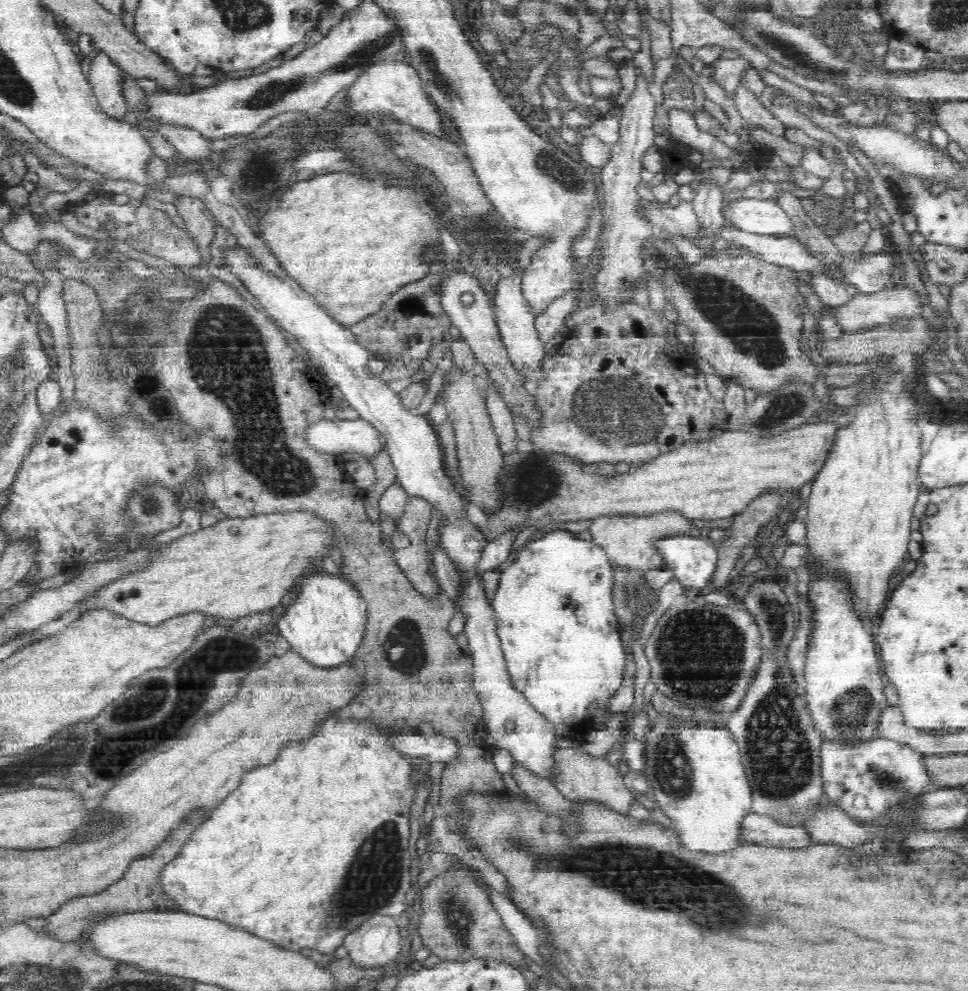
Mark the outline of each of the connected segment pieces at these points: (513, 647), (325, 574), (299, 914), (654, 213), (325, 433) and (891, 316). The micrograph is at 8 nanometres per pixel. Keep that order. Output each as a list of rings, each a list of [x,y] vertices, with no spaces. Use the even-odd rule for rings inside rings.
[[[557,529],[557,531],[547,534],[542,540],[530,541],[528,546],[517,552],[517,555],[513,555],[509,562],[501,568],[501,577],[492,604],[497,618],[497,633],[501,640],[501,647],[505,654],[510,676],[514,680],[514,686],[524,694],[524,697],[534,706],[536,711],[557,726],[561,736],[564,736],[567,740],[575,741],[582,747],[589,732],[600,731],[608,724],[612,724],[614,716],[618,714],[610,712],[608,706],[610,706],[610,698],[614,698],[616,692],[622,686],[627,653],[624,651],[624,645],[622,645],[623,641],[620,637],[622,630],[616,618],[615,604],[612,601],[615,568],[601,546],[598,546],[593,540],[586,541],[578,538],[575,533],[566,531],[566,529]]]
[[[333,569],[319,570],[303,578],[299,597],[287,608],[278,623],[279,634],[290,644],[291,651],[302,656],[312,666],[331,669],[353,659],[361,647],[367,629],[367,606],[357,589],[337,576]]]
[[[334,717],[316,720],[310,728],[310,737],[303,740],[284,740],[283,746],[275,754],[272,764],[262,764],[258,768],[250,768],[242,776],[242,780],[236,790],[230,792],[222,802],[214,808],[214,816],[210,818],[210,824],[202,828],[202,832],[194,832],[194,838],[186,848],[182,848],[180,856],[170,862],[164,870],[164,889],[173,896],[181,910],[190,914],[196,914],[212,920],[219,920],[234,927],[240,927],[260,938],[271,940],[284,948],[293,950],[311,950],[318,953],[331,953],[340,951],[344,936],[356,930],[364,920],[370,916],[382,914],[399,918],[409,904],[410,890],[412,890],[410,868],[412,868],[412,856],[408,851],[410,842],[410,808],[416,796],[416,784],[412,782],[412,764],[410,758],[398,749],[396,738],[406,733],[405,728],[389,728],[388,724],[381,724],[377,718],[350,717],[338,719]]]
[[[681,201],[676,207],[670,207],[664,203],[662,210],[648,206],[650,221],[654,222],[654,227],[658,232],[663,230],[670,234],[682,233],[682,235],[691,236],[697,230],[696,216],[693,212],[691,202]]]
[[[324,420],[308,430],[308,441],[322,452],[356,452],[370,459],[386,454],[387,445],[378,429],[367,420]]]
[[[890,289],[877,292],[873,295],[855,294],[851,300],[839,306],[829,307],[834,322],[838,324],[842,336],[850,336],[855,332],[868,329],[874,325],[884,324],[890,320],[898,320],[902,316],[912,316],[921,313],[919,295],[912,289]]]

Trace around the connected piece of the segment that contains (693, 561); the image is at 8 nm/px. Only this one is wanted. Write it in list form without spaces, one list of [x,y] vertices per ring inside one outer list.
[[[673,536],[661,540],[657,547],[661,551],[663,565],[672,571],[682,586],[696,595],[707,590],[719,561],[718,549],[711,538]]]

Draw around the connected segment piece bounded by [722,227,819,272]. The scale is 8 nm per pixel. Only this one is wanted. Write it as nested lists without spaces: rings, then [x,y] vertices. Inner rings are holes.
[[[726,227],[722,230],[724,241],[735,242],[737,246],[760,253],[760,256],[771,264],[792,269],[819,270],[819,264],[797,240],[780,240],[776,236],[750,234],[739,229]]]

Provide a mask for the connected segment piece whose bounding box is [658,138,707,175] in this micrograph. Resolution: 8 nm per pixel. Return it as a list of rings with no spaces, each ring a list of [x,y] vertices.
[[[671,138],[658,149],[662,156],[663,173],[665,171],[676,175],[680,171],[697,172],[707,167],[705,162],[698,165],[693,160],[693,152],[696,149],[692,145],[682,143],[675,138]]]

